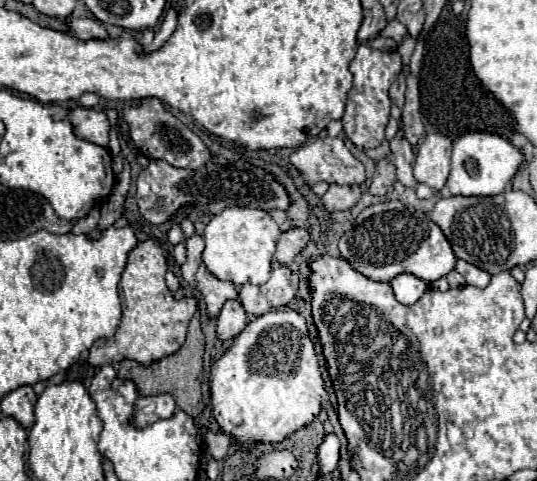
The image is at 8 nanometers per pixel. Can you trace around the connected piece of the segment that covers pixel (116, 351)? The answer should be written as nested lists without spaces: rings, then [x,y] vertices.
[[[154,239],[140,241],[130,253],[121,275],[119,292],[122,300],[122,318],[114,337],[96,341],[90,349],[90,365],[102,367],[122,359],[136,359],[142,365],[150,365],[162,357],[176,353],[184,339],[186,327],[196,313],[196,299],[176,301],[166,287],[164,275],[168,271],[166,257]]]

